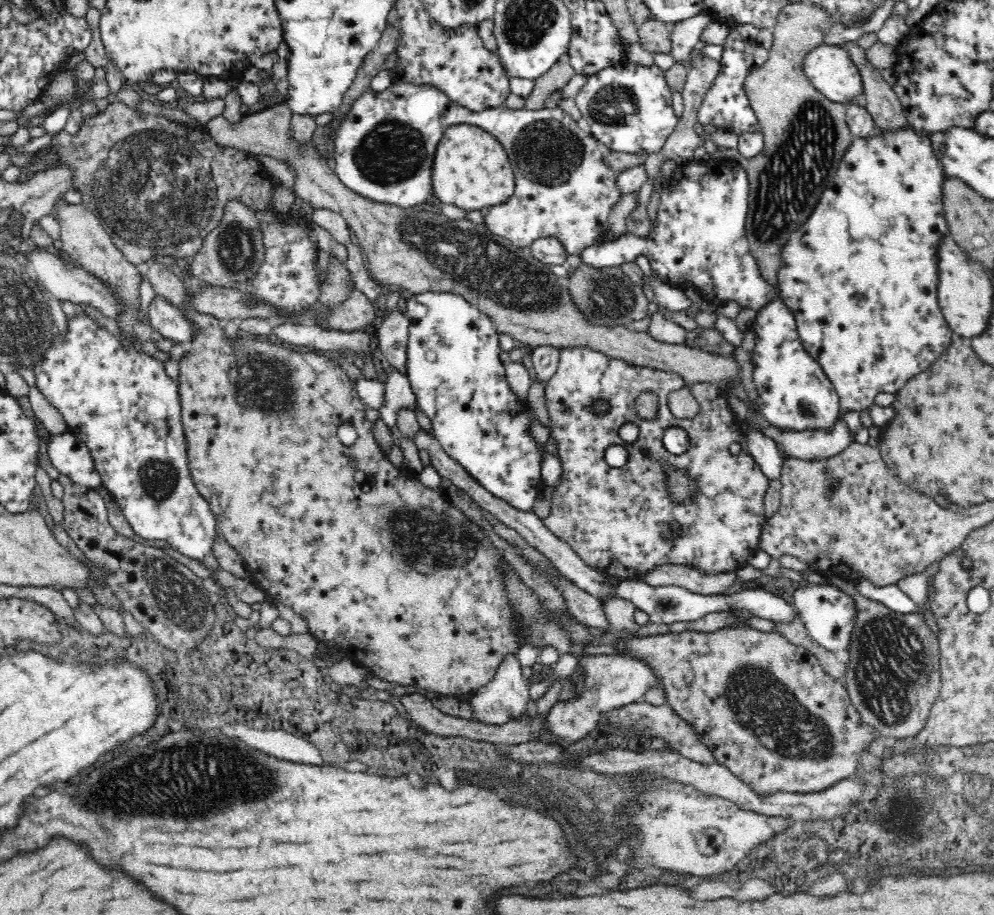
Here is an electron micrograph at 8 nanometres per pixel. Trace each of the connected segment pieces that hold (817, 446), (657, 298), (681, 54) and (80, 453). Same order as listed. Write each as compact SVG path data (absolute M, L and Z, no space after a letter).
M841 420L836 423L835 428L830 432L791 433L768 426L763 430L763 435L772 440L785 460L792 460L793 458L793 460L814 462L814 460L830 458L830 456L842 452L850 444L848 427L844 427Z
M640 257L637 259L636 264L640 270L642 270L646 281L648 281L648 286L654 295L654 301L656 303L671 313L676 313L692 305L684 291L662 283L662 281L654 275L651 269L652 267L650 267L650 263L646 258Z
M703 11L698 12L696 15L686 18L686 20L679 20L670 26L670 42L671 46L671 55L674 57L674 60L684 62L685 66L688 66L687 61L690 58L690 52L699 41L699 37L702 31L708 26L708 20L710 17L705 14Z
M68 432L50 435L47 439L47 453L58 472L72 477L74 482L96 490L101 478L86 445Z

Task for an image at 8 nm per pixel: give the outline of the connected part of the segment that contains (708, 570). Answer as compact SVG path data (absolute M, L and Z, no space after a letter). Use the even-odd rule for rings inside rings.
M578 347L562 348L556 374L545 383L545 398L550 419L550 432L558 442L559 458L563 466L563 481L553 494L551 513L546 518L543 518L543 523L550 532L553 532L562 542L565 542L588 566L598 570L598 572L603 575L610 575L615 578L620 578L620 580L639 580L645 572L658 568L659 564L690 566L704 576L714 576L714 574L732 571L736 573L739 568L747 564L748 558L754 556L758 550L761 550L759 542L762 527L766 524L767 520L766 515L764 515L766 514L764 511L764 498L766 498L766 494L768 494L770 479L768 475L764 474L764 471L760 469L760 465L748 452L746 436L742 435L740 426L736 424L737 421L734 420L734 414L730 411L726 396L722 392L719 394L716 394L716 392L692 392L694 400L698 405L696 416L692 418L678 418L672 414L667 403L667 394L679 388L686 388L686 384L687 382L679 374L674 372L656 370L650 367L631 366L628 362L618 360L617 358L608 358L596 350ZM644 392L653 392L657 398L657 409L651 419L648 419L648 417L640 417L638 411L636 411L636 400L640 398ZM594 399L608 399L608 401L612 403L610 414L606 414L606 416L595 416L594 414L594 416L592 416L589 413L589 408ZM624 422L634 422L634 424L637 424L640 428L640 438L634 444L627 445L618 437L618 429ZM668 428L682 428L682 431L688 435L688 448L684 454L674 454L664 445L664 436ZM610 446L622 446L626 450L627 460L623 466L612 467L606 461L604 454ZM658 457L666 459L667 465L671 466L673 470L677 470L677 472L681 472L681 474L685 474L687 478L693 480L695 491L686 503L674 501L672 493L667 490L666 480L668 480L668 473L666 473L666 470L664 470L662 466L657 464Z

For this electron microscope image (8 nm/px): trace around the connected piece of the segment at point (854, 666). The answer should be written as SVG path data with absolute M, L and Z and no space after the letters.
M854 584L846 590L855 600L855 621L847 648L849 662L844 675L850 700L862 721L876 729L884 739L892 742L897 738L912 738L924 729L941 689L937 635L922 621L921 609L908 614L894 612L878 601L866 598Z

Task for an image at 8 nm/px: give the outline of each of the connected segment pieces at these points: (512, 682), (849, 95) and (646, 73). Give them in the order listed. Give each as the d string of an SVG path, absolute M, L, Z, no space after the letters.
M506 654L502 662L498 665L494 678L478 689L469 700L475 718L486 725L507 724L512 719L520 718L526 713L526 703L530 700L528 681L522 675L522 665L520 665L516 655Z
M824 42L815 47L803 62L809 81L832 102L850 102L862 89L862 81L849 53L840 45Z
M623 61L590 75L575 96L575 103L581 114L581 124L605 151L646 158L662 150L678 124L670 89L658 65L640 66Z

